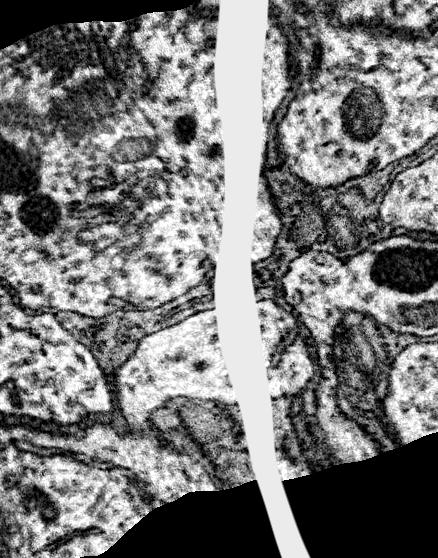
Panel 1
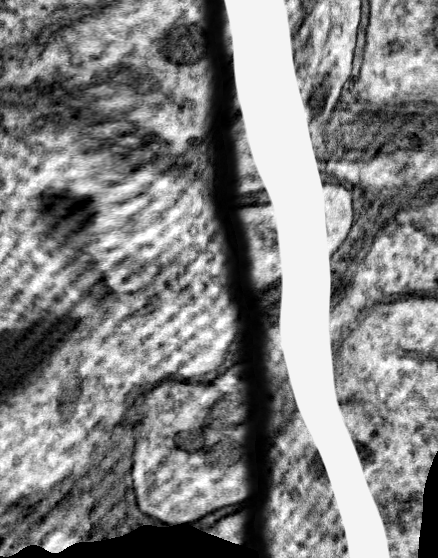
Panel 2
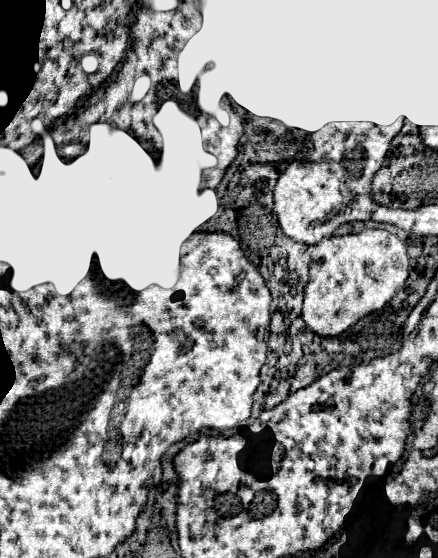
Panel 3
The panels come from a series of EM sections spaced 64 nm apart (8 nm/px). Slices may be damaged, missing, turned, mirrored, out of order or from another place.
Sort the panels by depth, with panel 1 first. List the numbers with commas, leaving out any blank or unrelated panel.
1, 2, 3

